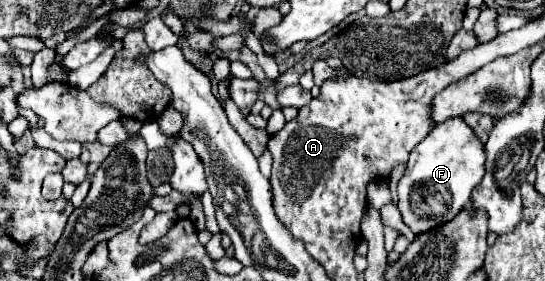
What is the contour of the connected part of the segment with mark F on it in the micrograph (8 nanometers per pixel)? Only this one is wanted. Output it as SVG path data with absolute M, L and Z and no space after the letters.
M449 118L437 124L423 142L419 142L407 162L405 174L399 180L399 212L403 222L415 232L431 230L433 214L439 212L439 224L449 222L467 206L473 188L485 176L485 144L475 136L473 128L463 118Z

